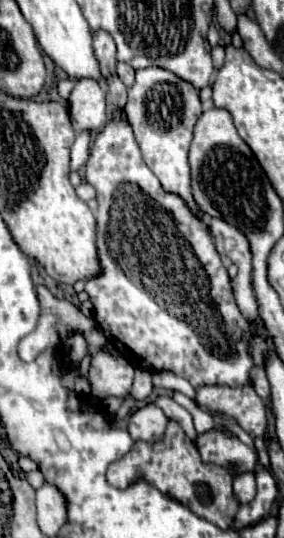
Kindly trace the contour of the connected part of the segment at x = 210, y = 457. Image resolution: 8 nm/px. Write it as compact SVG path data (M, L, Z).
M216 429L200 435L196 439L198 451L202 461L214 463L220 467L228 467L230 463L238 463L238 473L240 471L254 471L258 455L252 447L244 445L238 437L224 435Z

